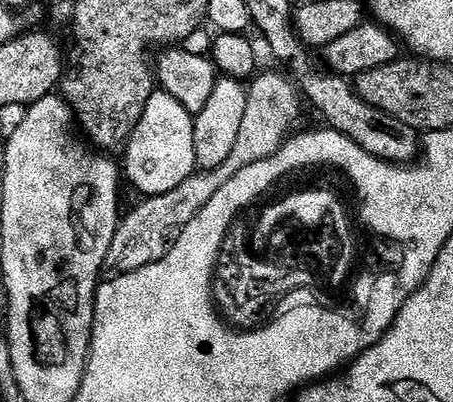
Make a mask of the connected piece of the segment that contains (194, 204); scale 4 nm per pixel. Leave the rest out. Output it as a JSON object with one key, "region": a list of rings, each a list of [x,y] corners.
{"region":[[[256,73],[247,86],[247,107],[245,120],[241,120],[241,132],[237,132],[237,144],[233,144],[233,152],[229,152],[225,162],[212,170],[199,170],[191,174],[189,180],[177,184],[171,192],[153,194],[142,199],[136,210],[122,215],[117,232],[113,236],[113,244],[109,244],[109,252],[103,261],[103,269],[108,275],[132,274],[149,264],[159,262],[170,251],[171,245],[181,236],[181,232],[249,164],[257,164],[257,160],[265,160],[282,148],[289,135],[299,122],[299,102],[301,91],[286,73]]]}

